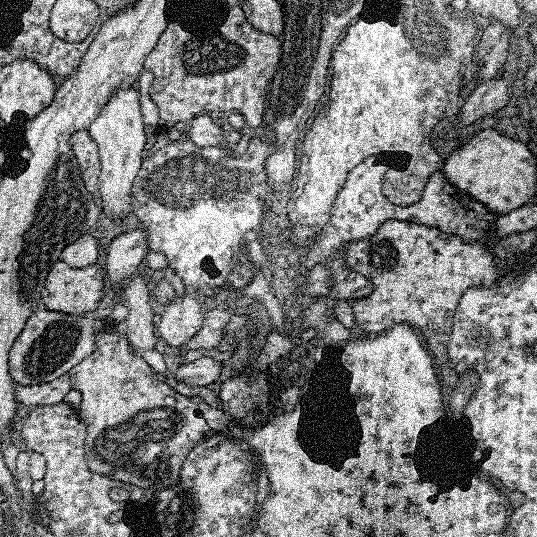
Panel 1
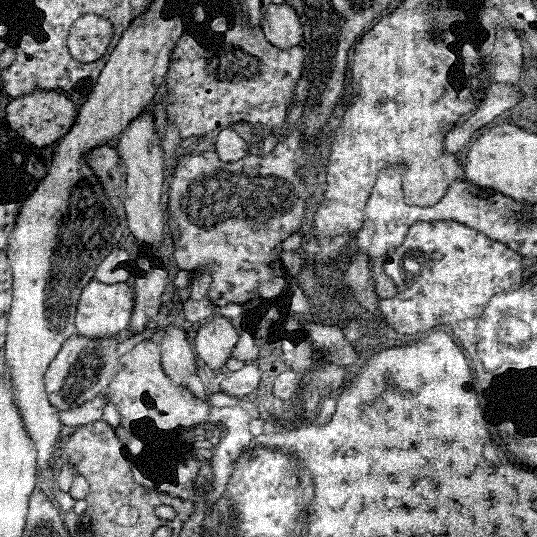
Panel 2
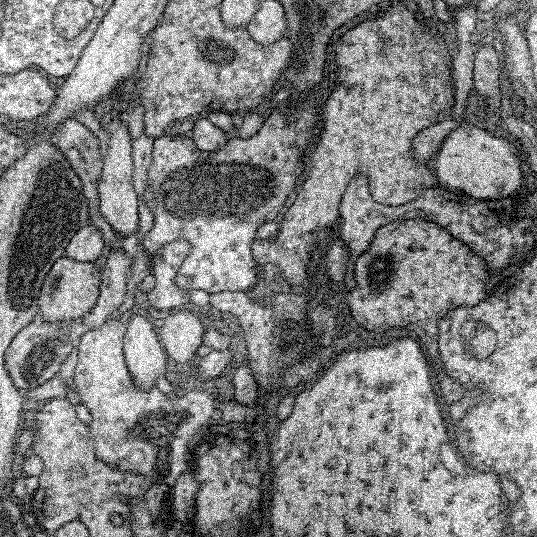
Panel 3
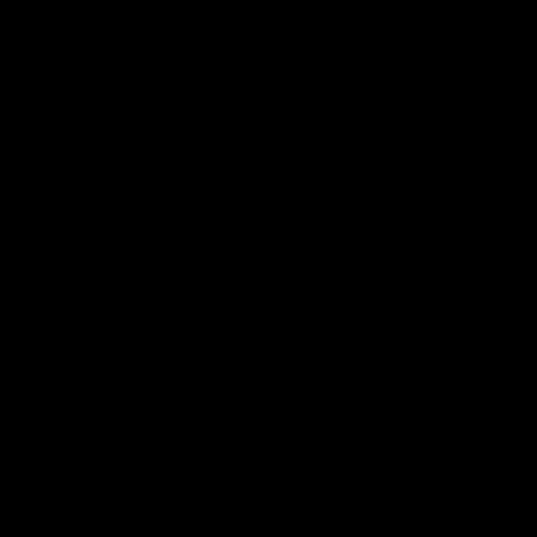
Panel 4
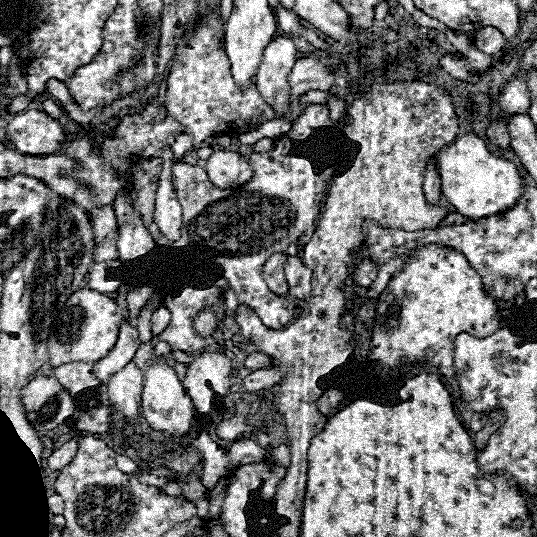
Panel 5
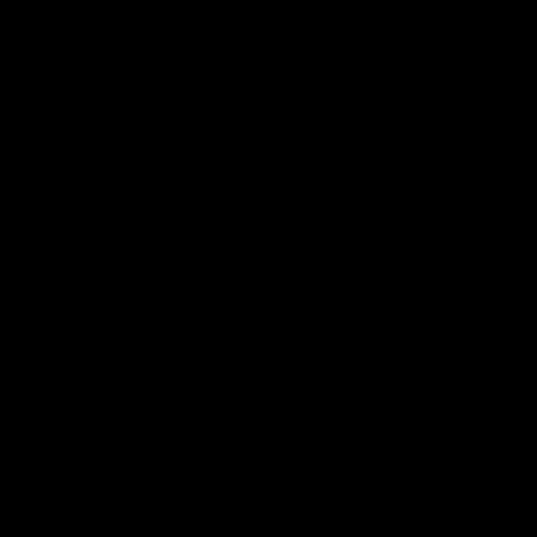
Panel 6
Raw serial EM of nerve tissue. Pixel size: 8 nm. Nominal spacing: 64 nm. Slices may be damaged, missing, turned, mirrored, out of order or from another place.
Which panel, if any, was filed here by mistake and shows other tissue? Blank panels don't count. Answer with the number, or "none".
none

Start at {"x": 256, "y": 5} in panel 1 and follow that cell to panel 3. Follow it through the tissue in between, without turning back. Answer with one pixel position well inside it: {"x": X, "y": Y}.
{"x": 270, "y": 24}

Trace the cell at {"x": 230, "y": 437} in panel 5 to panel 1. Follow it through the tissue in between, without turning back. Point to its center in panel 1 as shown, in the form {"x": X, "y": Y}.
{"x": 139, "y": 432}

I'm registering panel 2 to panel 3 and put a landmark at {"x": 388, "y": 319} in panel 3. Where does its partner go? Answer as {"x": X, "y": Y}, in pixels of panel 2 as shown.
{"x": 422, "y": 320}

